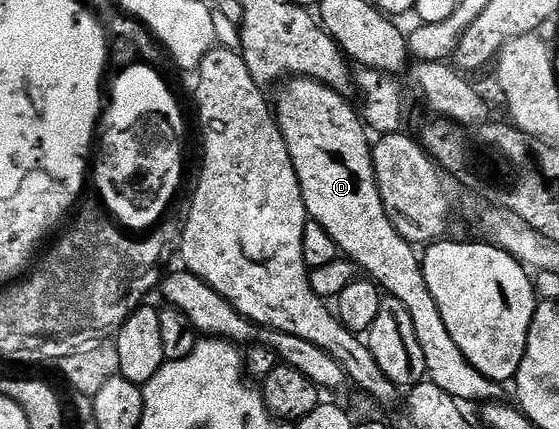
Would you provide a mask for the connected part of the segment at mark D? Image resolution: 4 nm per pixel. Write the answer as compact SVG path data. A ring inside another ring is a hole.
M291 77L279 89L279 96L273 99L273 115L287 142L308 216L327 230L336 247L360 272L368 271L390 298L401 301L408 310L424 354L426 376L438 392L461 403L500 400L504 386L485 378L461 353L429 291L420 252L401 237L387 216L376 179L372 144L367 143L369 131L360 112L354 111L340 92L317 79Z

